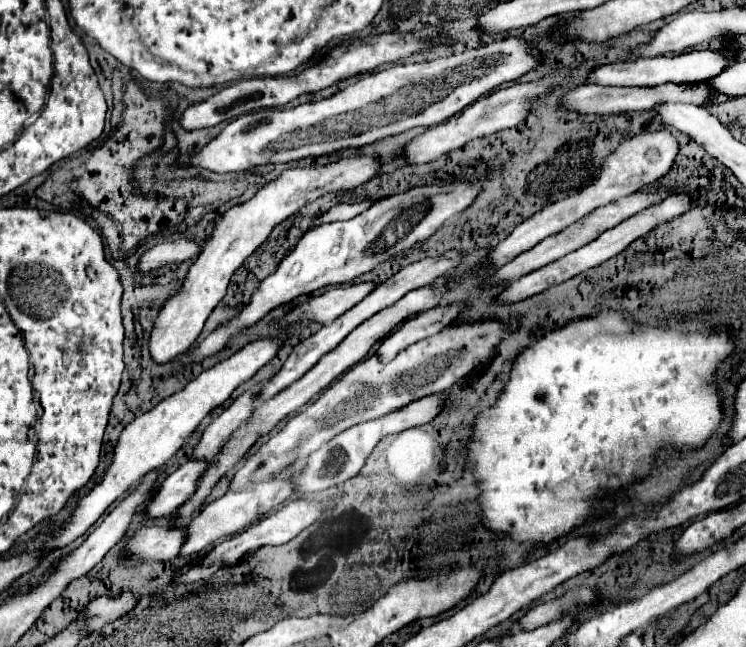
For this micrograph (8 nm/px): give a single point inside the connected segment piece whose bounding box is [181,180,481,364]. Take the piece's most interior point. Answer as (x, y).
(334, 253)

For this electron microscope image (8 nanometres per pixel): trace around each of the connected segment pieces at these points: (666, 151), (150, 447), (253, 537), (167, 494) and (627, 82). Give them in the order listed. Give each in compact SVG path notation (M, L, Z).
M659 130L659 132L647 132L647 134L637 134L629 140L625 140L623 144L617 146L617 150L611 154L611 158L607 158L603 162L603 170L601 176L585 190L581 190L579 194L559 200L547 208L543 208L541 212L537 212L533 218L529 218L527 222L521 222L501 244L497 244L489 254L487 254L487 264L491 268L501 268L503 264L511 262L515 256L531 250L535 244L539 244L543 238L553 236L557 232L561 232L563 228L567 228L569 224L581 220L585 214L589 214L591 210L613 202L615 198L623 198L627 194L633 194L635 190L643 188L649 182L659 180L661 176L667 174L667 170L671 168L675 156L679 152L679 144L677 140L667 132L667 130Z
M259 338L255 342L245 344L241 350L237 350L233 356L229 356L227 360L219 362L217 366L201 372L195 380L191 380L181 392L165 398L163 402L159 402L153 410L149 410L147 414L135 418L121 434L117 448L115 448L115 456L113 456L113 464L109 466L109 470L105 472L103 480L85 496L79 500L77 508L73 510L73 514L69 516L69 520L65 522L63 530L57 532L55 536L55 546L63 548L69 542L73 542L75 538L83 536L85 530L97 522L97 518L105 512L107 506L111 506L119 496L123 496L125 492L129 492L131 488L135 488L139 484L139 478L143 478L143 474L149 474L151 470L161 468L165 462L169 462L175 452L185 444L185 440L191 436L191 432L199 426L199 422L217 406L221 406L231 392L251 380L255 376L255 372L265 366L267 362L273 360L273 356L277 354L277 350L281 348L285 338Z
M307 500L289 502L289 504L283 506L281 510L273 512L273 514L269 514L269 516L263 516L263 518L261 518L259 522L255 522L249 530L243 530L243 532L235 534L233 538L229 538L229 540L217 544L215 548L211 548L197 564L191 564L185 574L173 578L173 586L193 584L193 582L205 580L205 578L213 576L217 570L237 564L245 554L255 552L255 550L259 550L259 548L263 548L263 546L279 546L279 544L285 544L285 542L289 542L291 538L295 538L303 528L311 526L319 516L321 516L321 504L319 504L319 502L307 502Z
M213 460L185 462L173 474L169 474L165 478L165 482L155 490L151 502L147 504L145 518L157 520L157 518L171 516L185 500L189 500L193 496L199 476L211 466L211 462Z
M701 50L701 52L687 52L679 56L657 56L657 58L637 58L637 60L627 60L627 62L611 62L611 64L601 64L595 66L587 74L589 84L601 84L601 86L661 86L661 84L689 84L689 82L703 82L713 76L717 76L723 68L729 66L729 60L721 52L711 52L711 50Z

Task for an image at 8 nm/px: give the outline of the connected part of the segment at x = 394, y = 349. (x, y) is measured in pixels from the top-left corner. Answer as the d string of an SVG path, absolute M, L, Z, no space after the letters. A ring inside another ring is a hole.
M453 304L453 306L437 306L431 308L427 312L421 312L417 318L409 318L407 322L403 322L393 334L389 334L379 350L375 352L377 358L381 362L389 362L393 360L399 352L403 352L407 346L429 338L433 334L437 334L439 330L443 330L445 326L449 326L461 312L463 312L463 304Z

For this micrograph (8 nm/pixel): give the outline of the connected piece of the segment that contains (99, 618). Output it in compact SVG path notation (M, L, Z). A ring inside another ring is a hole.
M125 590L117 598L101 596L101 598L91 600L89 606L85 608L85 612L79 618L87 622L89 630L99 630L105 624L109 624L109 622L121 618L123 614L127 614L135 604L137 604L137 596L133 596L129 590Z

